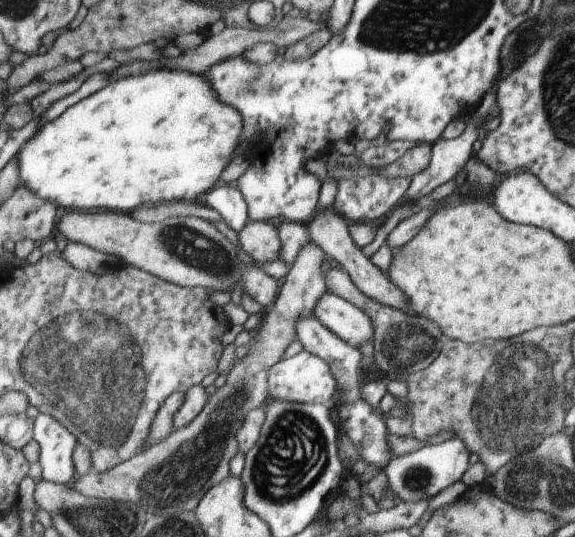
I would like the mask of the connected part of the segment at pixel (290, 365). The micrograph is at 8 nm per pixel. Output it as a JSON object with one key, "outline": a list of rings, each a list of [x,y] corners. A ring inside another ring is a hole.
{"outline":[[[307,351],[281,360],[269,373],[270,398],[283,399],[294,403],[327,403],[335,392],[335,375],[322,358]]]}

